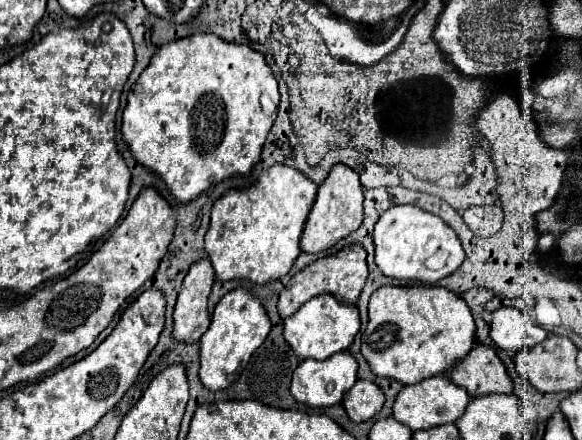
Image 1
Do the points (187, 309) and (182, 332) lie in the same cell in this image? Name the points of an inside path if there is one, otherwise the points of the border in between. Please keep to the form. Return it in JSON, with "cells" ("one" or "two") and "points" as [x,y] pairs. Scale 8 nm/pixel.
{"cells":"one","points":[[190,322]]}

